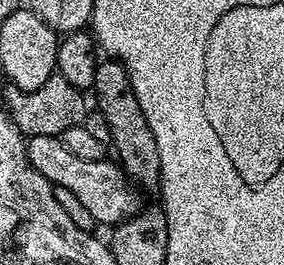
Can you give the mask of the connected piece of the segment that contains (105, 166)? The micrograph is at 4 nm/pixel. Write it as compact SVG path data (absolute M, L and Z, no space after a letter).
M49 135L28 137L26 142L27 158L32 167L41 171L41 175L45 175L45 179L49 179L56 189L64 189L77 195L77 199L81 199L82 205L89 210L89 215L93 215L96 226L114 227L139 212L140 190L132 184L123 168L114 160L80 159L62 144L60 138Z

